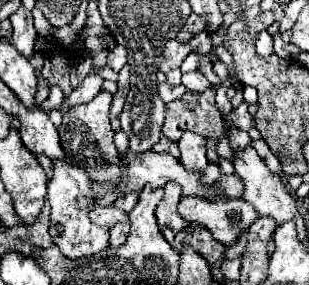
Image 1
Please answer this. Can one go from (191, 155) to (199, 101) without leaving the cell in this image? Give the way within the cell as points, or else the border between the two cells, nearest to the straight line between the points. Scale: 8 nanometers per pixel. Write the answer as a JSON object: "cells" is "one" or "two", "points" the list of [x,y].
{"cells":"two","points":[[177,142],[180,141],[184,131],[193,131],[205,137],[206,155],[209,162]]}

